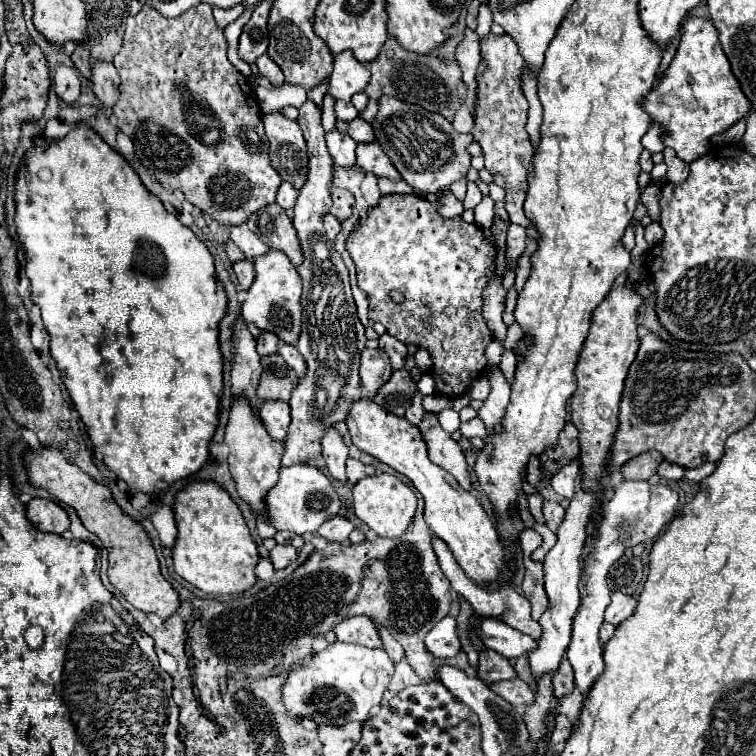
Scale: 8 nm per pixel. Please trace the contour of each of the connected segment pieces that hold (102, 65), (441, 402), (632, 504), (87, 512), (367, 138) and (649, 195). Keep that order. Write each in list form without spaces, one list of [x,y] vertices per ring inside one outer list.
[[[101,59],[93,61],[91,63],[91,83],[93,83],[93,93],[103,105],[107,107],[115,105],[119,97],[119,75],[113,63],[107,63]]]
[[[429,395],[429,397],[425,397],[425,411],[429,411],[429,409],[435,409],[435,411],[439,413],[443,407],[449,407],[449,403],[451,403],[451,401],[445,401],[443,397]]]
[[[621,481],[603,507],[597,529],[593,531],[589,547],[585,549],[587,557],[583,557],[583,597],[579,613],[575,617],[571,645],[567,649],[567,659],[575,671],[575,685],[583,691],[583,695],[605,667],[601,657],[603,649],[600,645],[599,627],[603,625],[603,611],[609,605],[609,587],[605,583],[607,571],[623,555],[627,545],[633,547],[637,543],[655,539],[661,529],[675,517],[677,501],[677,491],[671,487],[649,485],[647,481]]]
[[[43,447],[41,453],[29,451],[27,461],[31,485],[47,489],[57,501],[73,507],[83,521],[83,525],[101,539],[103,547],[109,551],[109,581],[115,589],[123,593],[123,597],[143,613],[155,613],[163,621],[169,619],[175,609],[179,609],[179,595],[173,585],[159,573],[159,561],[153,549],[153,543],[147,531],[113,501],[111,491],[97,483],[93,477],[83,473],[77,465],[69,463],[61,451]]]
[[[355,117],[351,123],[345,123],[345,133],[349,135],[349,137],[353,137],[357,143],[371,143],[373,139],[375,139],[375,135],[373,135],[373,127],[365,121],[365,119],[361,119],[361,117]]]
[[[657,185],[645,187],[645,191],[641,195],[641,203],[649,209],[649,217],[653,221],[659,221],[659,187]]]

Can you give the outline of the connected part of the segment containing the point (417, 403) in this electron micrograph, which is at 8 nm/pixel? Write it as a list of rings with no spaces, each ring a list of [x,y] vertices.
[[[417,393],[415,395],[415,401],[413,401],[413,405],[407,409],[407,413],[405,413],[405,419],[409,421],[409,423],[413,423],[413,425],[419,425],[421,423],[421,419],[423,419],[423,415],[425,415],[425,411],[423,411],[423,405],[421,405],[421,393]]]

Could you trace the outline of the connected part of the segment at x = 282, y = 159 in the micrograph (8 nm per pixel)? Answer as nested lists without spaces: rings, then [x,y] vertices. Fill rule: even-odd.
[[[281,111],[263,115],[265,135],[269,139],[269,159],[283,181],[291,181],[295,189],[307,179],[307,151],[297,121],[287,119]]]

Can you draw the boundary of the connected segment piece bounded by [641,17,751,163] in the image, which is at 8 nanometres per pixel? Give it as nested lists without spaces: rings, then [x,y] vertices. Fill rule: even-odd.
[[[689,17],[683,21],[681,31],[681,43],[671,65],[663,71],[657,87],[643,97],[641,107],[653,123],[663,127],[661,139],[665,147],[671,147],[681,161],[691,163],[709,151],[709,139],[713,135],[725,133],[739,119],[743,119],[749,113],[751,103],[731,73],[713,23]]]

